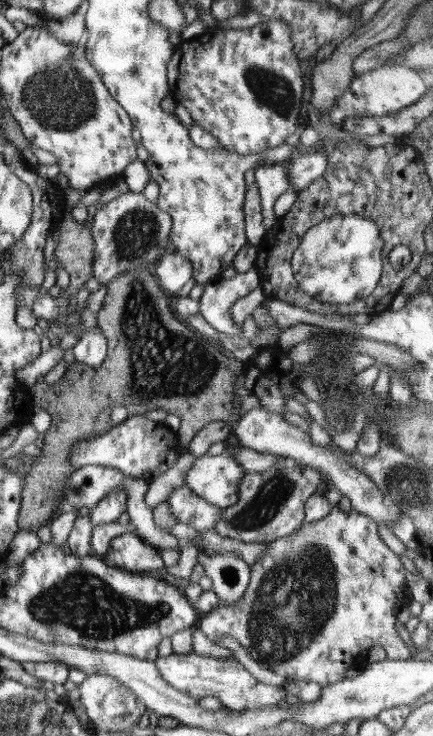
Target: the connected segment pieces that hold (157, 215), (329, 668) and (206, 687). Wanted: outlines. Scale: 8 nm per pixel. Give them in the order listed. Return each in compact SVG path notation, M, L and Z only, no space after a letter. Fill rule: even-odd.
M127 190L127 193L102 205L92 219L90 230L95 243L92 276L102 288L114 277L126 274L128 269L142 269L149 263L156 263L168 247L172 218L158 208L157 202L146 200L143 193Z
M337 504L336 507L331 508L328 517L322 518L322 520L316 523L306 523L296 533L268 543L266 554L262 558L258 558L251 566L249 586L238 604L234 606L222 605L218 609L210 611L201 620L199 628L215 644L218 644L220 637L229 634L232 636L232 639L240 643L240 646L246 650L246 653L250 653L250 657L256 660L257 663L268 668L268 670L273 670L276 674L280 674L280 676L285 676L288 682L305 680L318 682L321 687L325 687L346 678L346 672L353 665L354 660L364 656L372 646L383 646L387 652L387 658L392 660L402 661L413 657L407 638L396 628L396 616L398 608L403 603L401 598L406 588L405 581L406 569L404 569L399 556L380 541L377 524L373 523L368 516L359 514L354 509L348 513L343 512L339 508L339 504Z
M172 653L167 657L157 657L154 661L162 677L172 687L188 693L195 699L204 696L216 696L223 706L235 711L245 711L262 709L262 707L278 706L282 697L286 698L285 687L270 686L258 682L242 664L238 663L234 657L210 658L195 653L177 655Z

